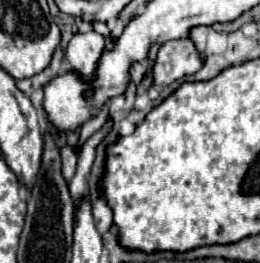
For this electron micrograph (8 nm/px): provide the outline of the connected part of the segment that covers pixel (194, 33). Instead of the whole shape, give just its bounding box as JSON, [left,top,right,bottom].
[189,26,209,58]

